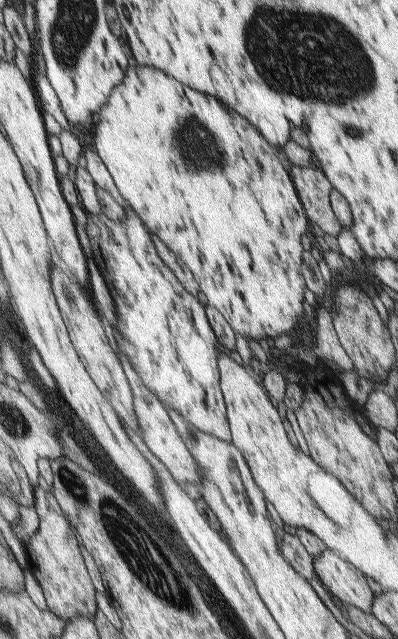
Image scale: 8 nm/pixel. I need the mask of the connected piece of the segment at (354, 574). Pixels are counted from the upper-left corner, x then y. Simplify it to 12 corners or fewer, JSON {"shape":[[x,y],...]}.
{"shape":[[326,549],[314,560],[324,588],[372,613],[374,593],[353,564]]}

